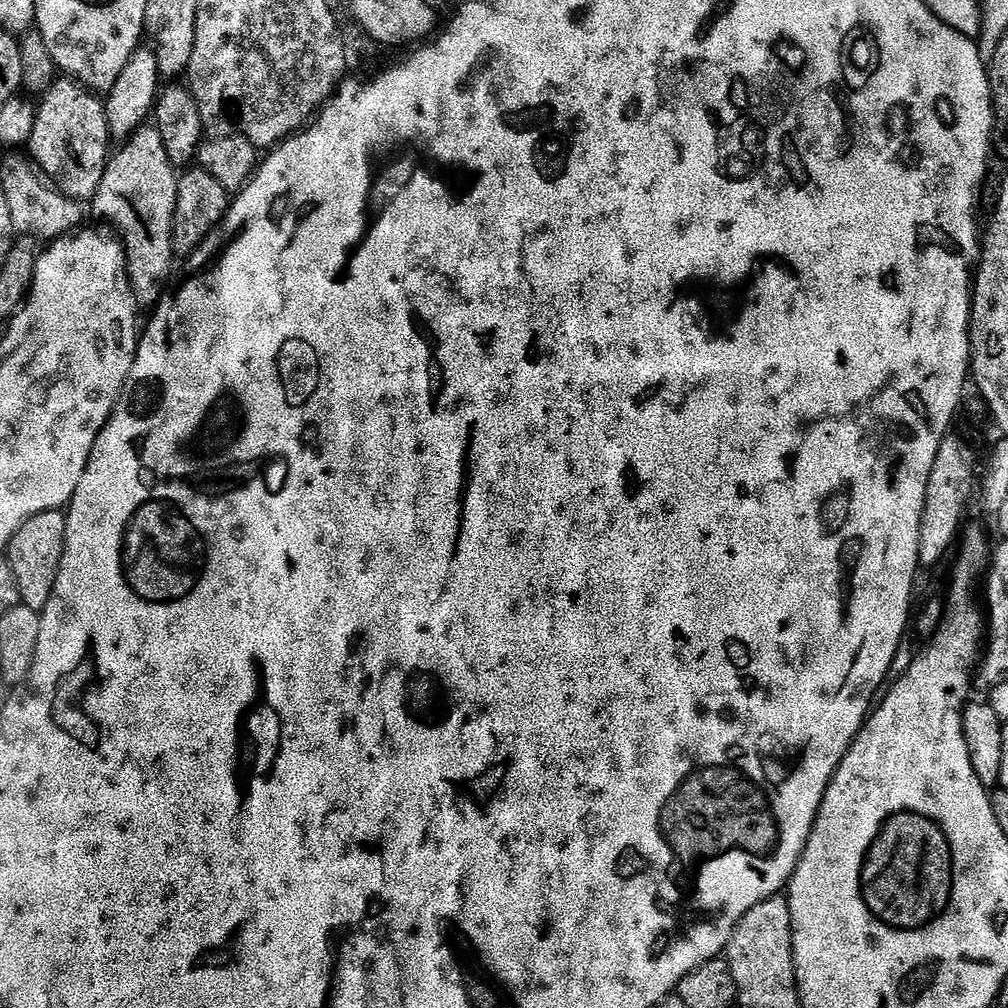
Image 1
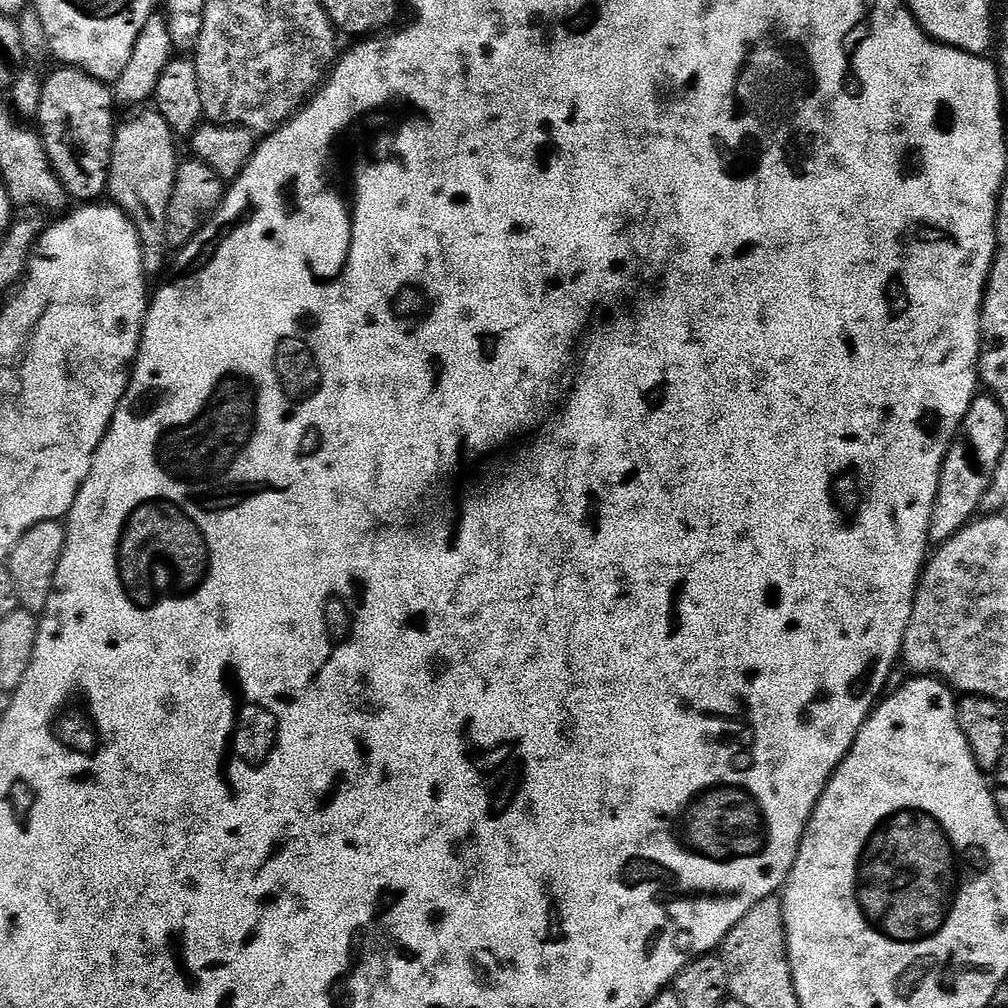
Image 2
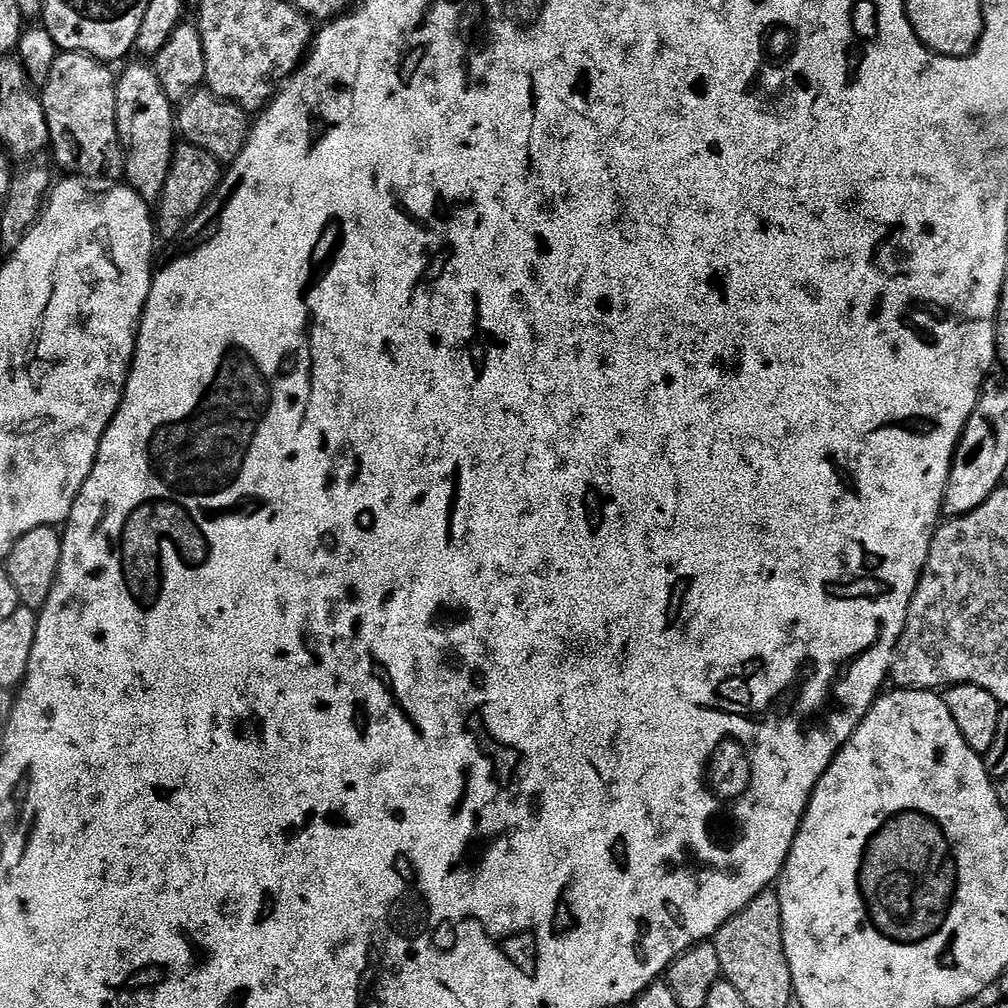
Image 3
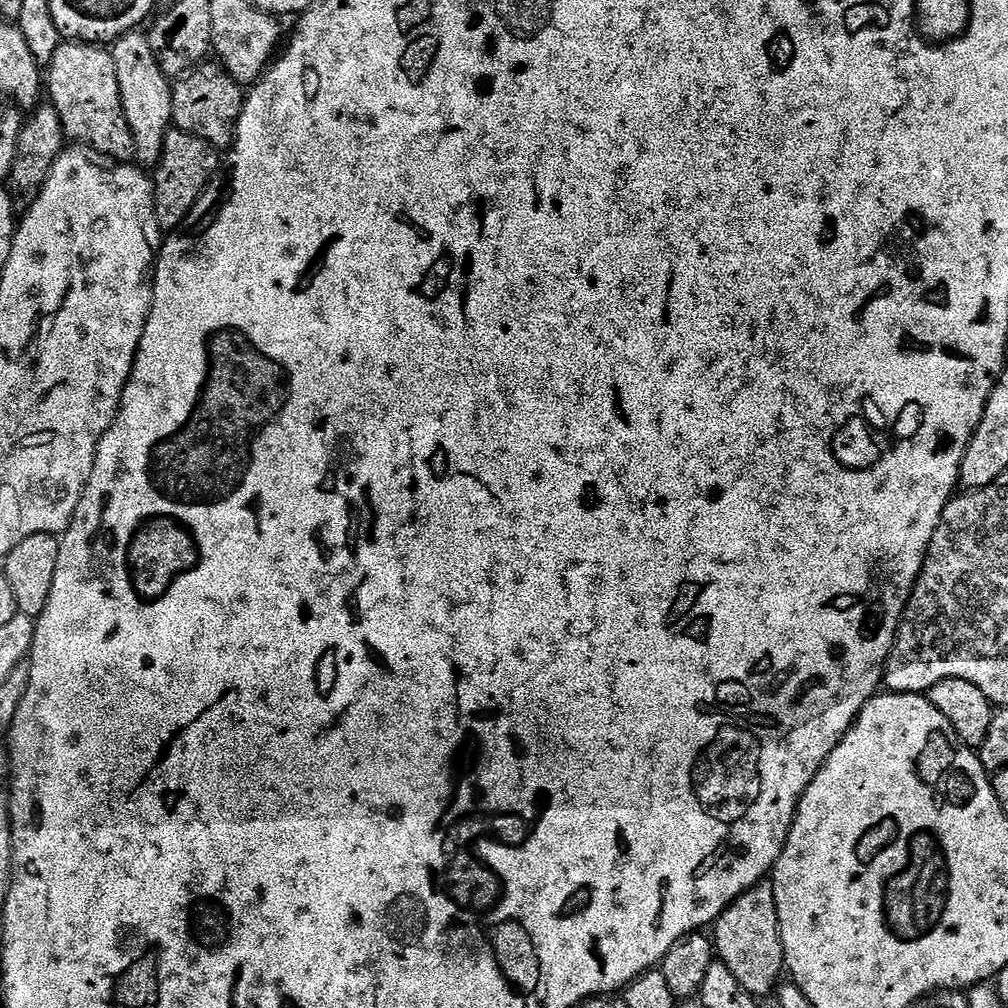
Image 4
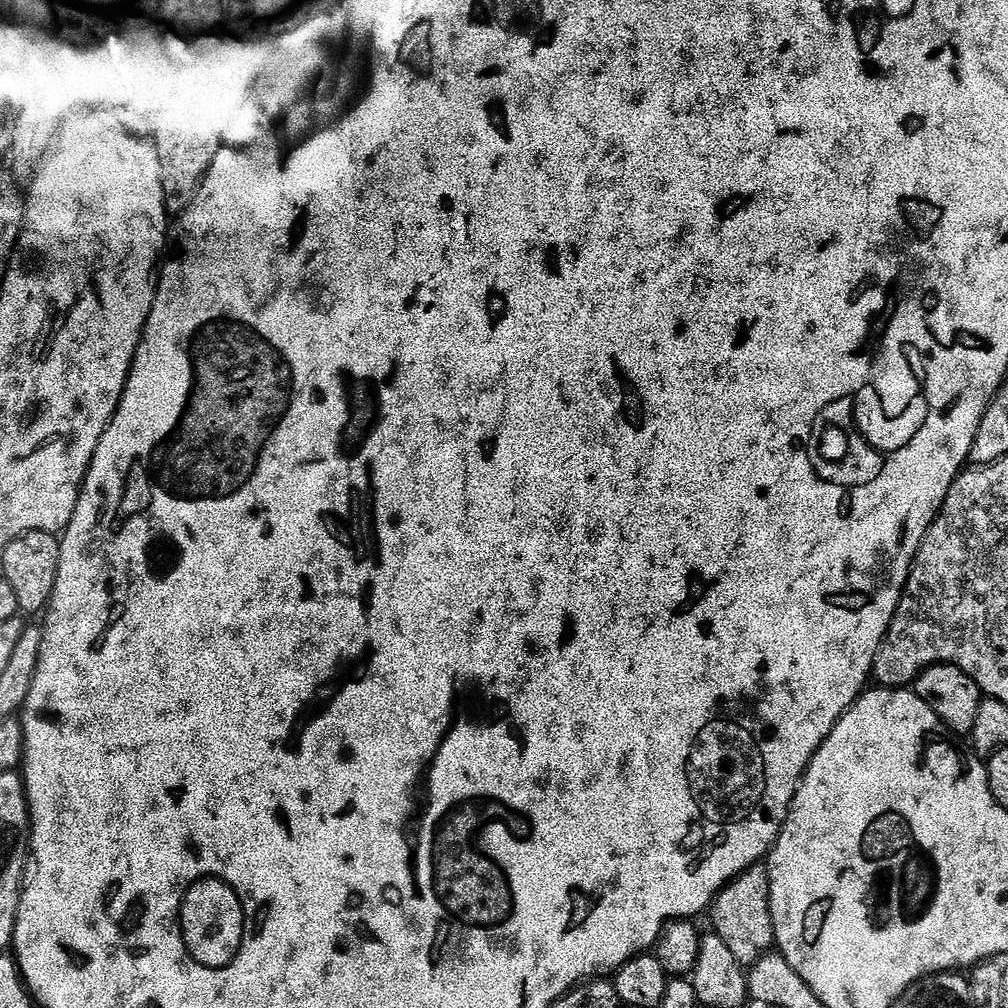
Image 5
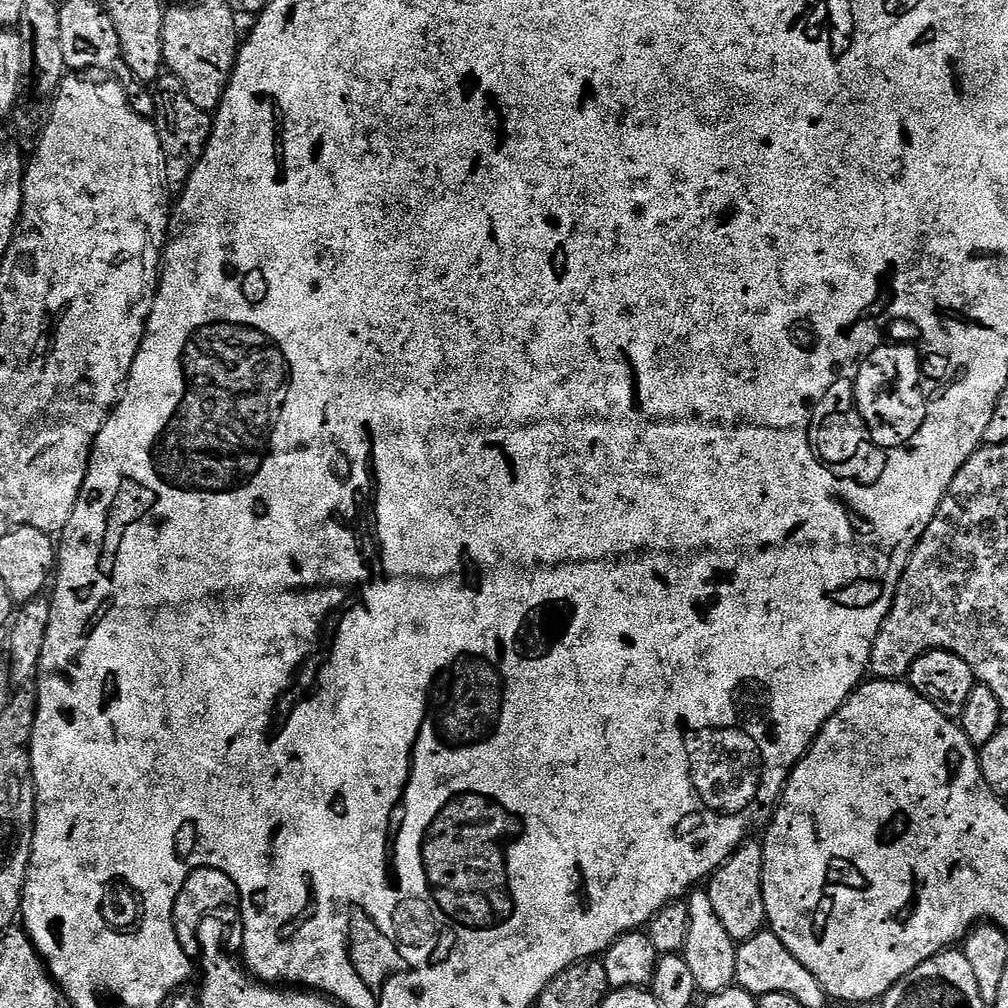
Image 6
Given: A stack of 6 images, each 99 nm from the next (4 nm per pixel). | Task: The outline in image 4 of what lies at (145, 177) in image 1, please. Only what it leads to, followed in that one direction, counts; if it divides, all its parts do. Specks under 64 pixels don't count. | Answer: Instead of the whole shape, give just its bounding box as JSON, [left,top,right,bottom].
[111,30,172,166]

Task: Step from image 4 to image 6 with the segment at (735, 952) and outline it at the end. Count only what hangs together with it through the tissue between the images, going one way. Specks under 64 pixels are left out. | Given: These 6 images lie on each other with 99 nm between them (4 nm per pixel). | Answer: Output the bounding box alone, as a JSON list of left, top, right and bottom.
[706,842,768,942]

